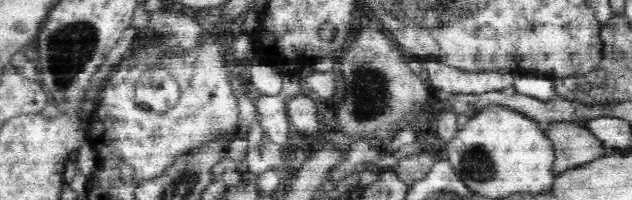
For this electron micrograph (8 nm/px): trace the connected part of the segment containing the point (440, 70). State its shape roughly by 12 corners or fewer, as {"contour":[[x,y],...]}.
{"contour":[[440,61],[425,65],[430,87],[482,94],[513,85],[513,75],[465,73]]}

